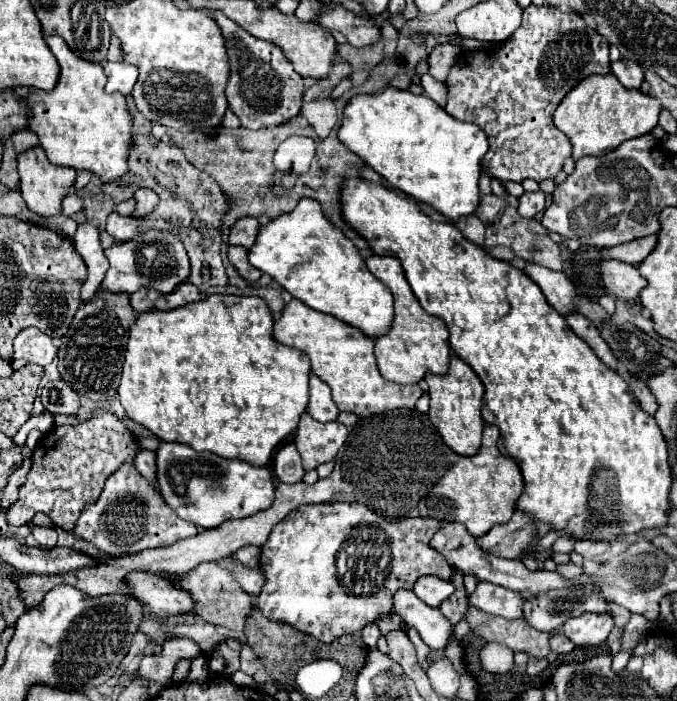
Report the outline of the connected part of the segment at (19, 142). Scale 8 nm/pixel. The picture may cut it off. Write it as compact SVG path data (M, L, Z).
M27 127L21 129L21 131L15 131L15 133L11 135L11 141L13 141L17 153L29 149L29 145L37 145L37 143L39 143L39 141L37 141L37 135L35 135L31 129L27 129Z

